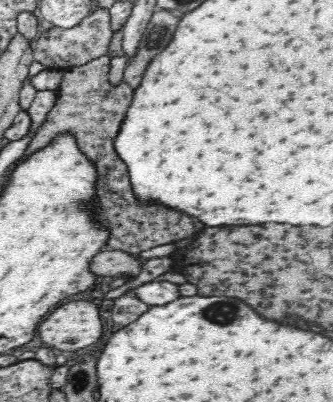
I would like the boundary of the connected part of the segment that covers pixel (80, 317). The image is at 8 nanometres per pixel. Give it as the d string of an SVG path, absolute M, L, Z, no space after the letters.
M83 299L53 308L39 324L41 342L62 352L76 352L101 338L101 316L97 305Z

